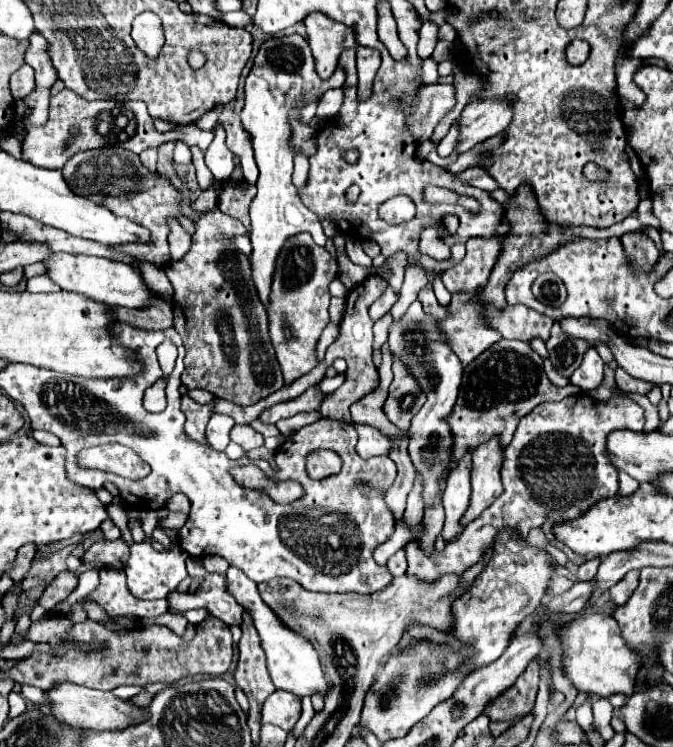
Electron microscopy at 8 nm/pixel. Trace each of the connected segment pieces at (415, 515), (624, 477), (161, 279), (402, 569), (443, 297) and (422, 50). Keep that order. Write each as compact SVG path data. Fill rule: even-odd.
M414 485L412 493L408 495L408 507L406 507L404 519L410 525L416 525L422 519L422 513L424 513L424 509L422 509L422 485Z
M620 471L620 489L618 489L620 495L630 495L638 485L640 483L636 479L632 479L632 477L628 477L628 473Z
M142 261L142 263L138 263L138 267L140 267L140 271L144 273L144 279L148 281L148 285L150 285L152 289L156 289L160 295L164 293L166 297L172 297L172 285L170 285L166 273L164 273L160 267L156 267L156 265L150 263L150 261Z
M404 549L396 551L396 553L388 559L388 569L392 571L394 577L406 573L406 553L404 553Z
M436 279L433 283L435 296L441 306L447 306L451 300L451 294L443 285L441 279Z
M424 23L420 29L420 41L418 41L418 53L422 55L422 59L428 59L436 47L436 33L438 33L438 25L434 23Z

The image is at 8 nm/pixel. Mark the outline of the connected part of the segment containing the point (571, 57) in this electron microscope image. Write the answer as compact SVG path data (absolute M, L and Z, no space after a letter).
M572 41L566 49L566 59L572 65L582 65L588 59L590 50L590 46L586 41Z

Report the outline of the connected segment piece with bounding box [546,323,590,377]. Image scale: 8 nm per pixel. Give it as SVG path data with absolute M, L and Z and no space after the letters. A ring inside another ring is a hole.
M554 323L552 327L552 335L546 343L548 353L550 353L550 361L556 369L564 369L564 375L570 375L570 369L574 369L574 359L578 361L578 357L574 357L574 353L580 353L580 361L584 359L586 349L590 347L588 341L584 339L570 339L564 335L564 331L560 329L558 323Z

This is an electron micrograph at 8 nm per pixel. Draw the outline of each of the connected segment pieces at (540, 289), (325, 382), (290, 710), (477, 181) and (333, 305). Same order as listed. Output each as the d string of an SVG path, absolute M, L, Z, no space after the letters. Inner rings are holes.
M544 273L544 275L536 277L536 281L532 283L532 291L534 291L536 299L540 299L544 305L552 305L552 307L562 305L566 299L564 283L552 273Z
M336 375L336 377L324 377L320 381L320 389L324 389L324 393L332 393L336 391L340 385L344 383L344 375Z
M274 691L262 707L262 723L278 725L284 731L292 731L300 715L302 715L300 697L294 697L288 691Z
M470 167L466 171L460 171L460 173L456 173L456 179L464 181L466 185L484 189L484 191L494 191L498 187L496 181L482 167Z
M332 297L332 301L330 301L330 321L340 323L342 313L344 313L344 297Z

